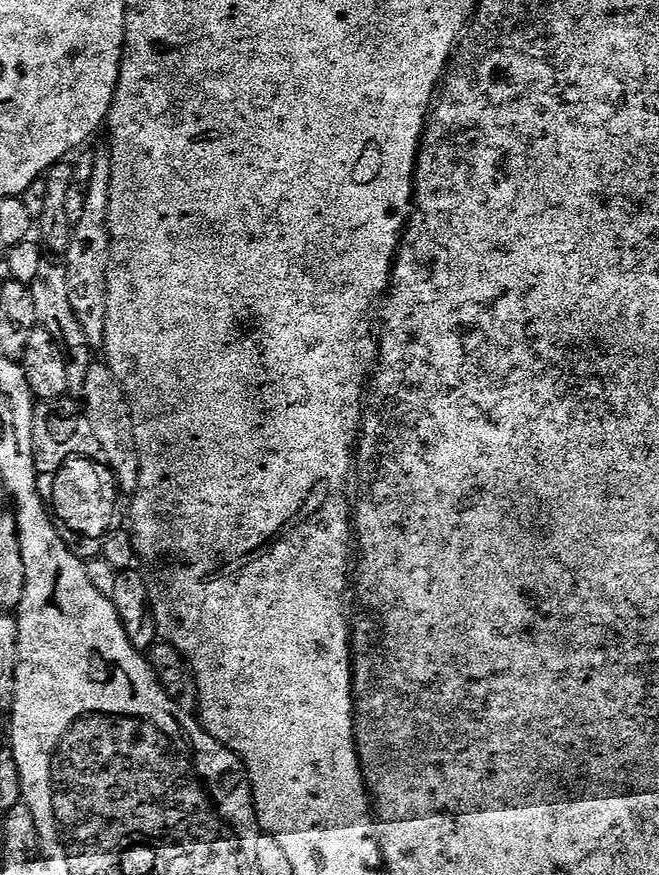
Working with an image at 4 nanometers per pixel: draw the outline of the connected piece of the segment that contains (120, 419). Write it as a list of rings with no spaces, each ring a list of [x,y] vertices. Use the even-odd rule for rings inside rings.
[[[107,363],[91,364],[85,378],[83,402],[86,406],[84,415],[90,422],[94,436],[103,450],[110,457],[113,472],[116,475],[117,487],[126,496],[135,495],[140,477],[140,454],[135,435],[135,419],[132,415],[131,403],[119,380],[116,380]]]

